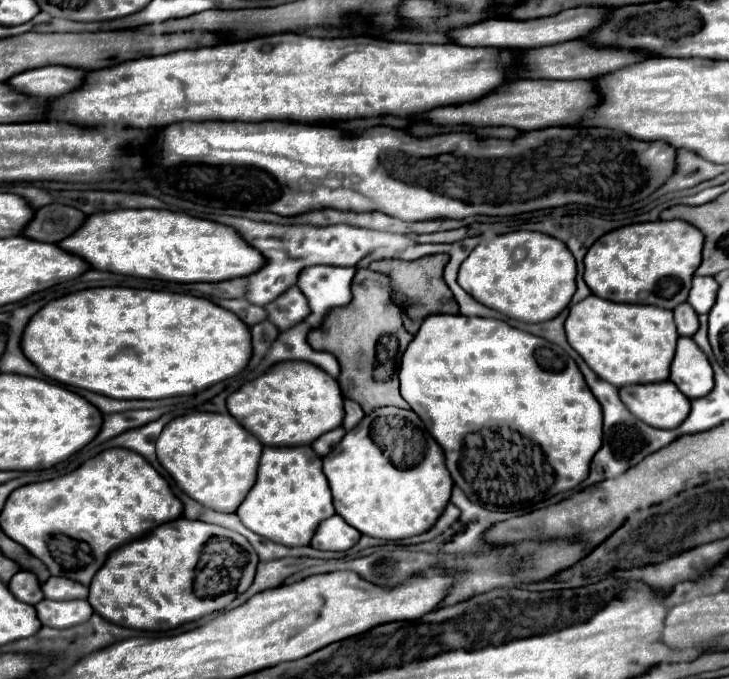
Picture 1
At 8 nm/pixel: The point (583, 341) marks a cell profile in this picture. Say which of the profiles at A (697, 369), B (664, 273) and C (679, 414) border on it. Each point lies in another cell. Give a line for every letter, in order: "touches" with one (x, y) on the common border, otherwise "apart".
A: touches (673, 357)
B: touches (630, 303)
C: touches (643, 383)

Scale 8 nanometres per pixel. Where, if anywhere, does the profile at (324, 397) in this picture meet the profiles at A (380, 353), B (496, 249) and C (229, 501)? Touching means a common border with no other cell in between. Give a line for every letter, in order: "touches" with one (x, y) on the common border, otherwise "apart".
A: touches (340, 388)
B: apart
C: touches (246, 429)

